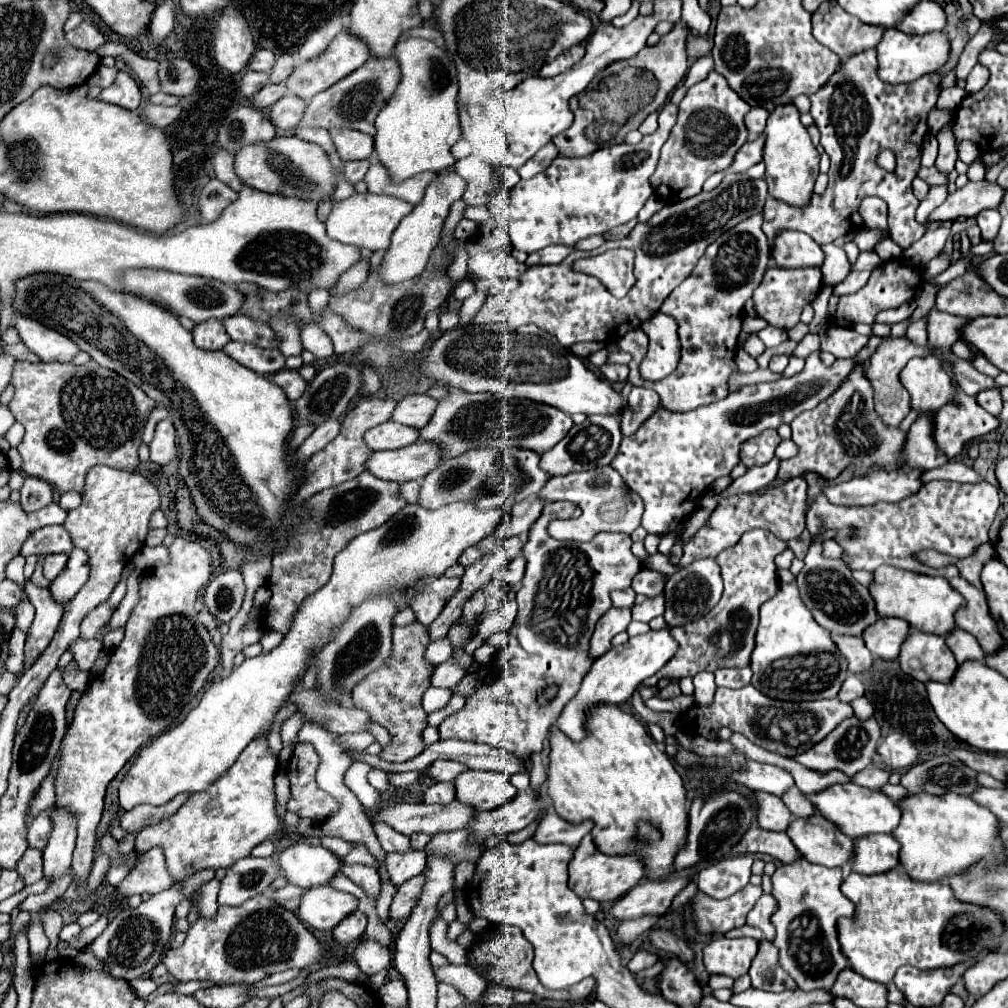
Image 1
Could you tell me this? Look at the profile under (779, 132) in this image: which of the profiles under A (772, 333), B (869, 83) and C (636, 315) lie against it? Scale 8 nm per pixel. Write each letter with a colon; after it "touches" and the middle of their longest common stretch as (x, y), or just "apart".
A: apart
B: touches (790, 203)
C: touches (767, 186)

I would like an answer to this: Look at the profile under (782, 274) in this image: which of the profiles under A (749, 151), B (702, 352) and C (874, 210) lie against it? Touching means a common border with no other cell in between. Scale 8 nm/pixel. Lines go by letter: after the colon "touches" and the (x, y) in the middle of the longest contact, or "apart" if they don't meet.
A: apart
B: touches (761, 280)
C: apart

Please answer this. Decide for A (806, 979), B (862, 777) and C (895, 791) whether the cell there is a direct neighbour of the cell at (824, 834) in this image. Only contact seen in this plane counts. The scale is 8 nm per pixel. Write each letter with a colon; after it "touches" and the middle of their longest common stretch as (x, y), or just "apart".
A: touches (821, 864)
B: apart
C: apart

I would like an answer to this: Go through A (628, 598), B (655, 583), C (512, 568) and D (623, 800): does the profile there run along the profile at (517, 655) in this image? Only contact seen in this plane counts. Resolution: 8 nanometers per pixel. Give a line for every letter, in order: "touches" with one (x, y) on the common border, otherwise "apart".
A: touches (616, 589)
B: touches (634, 575)
C: touches (524, 568)
D: touches (548, 732)

